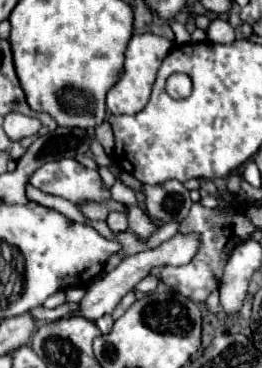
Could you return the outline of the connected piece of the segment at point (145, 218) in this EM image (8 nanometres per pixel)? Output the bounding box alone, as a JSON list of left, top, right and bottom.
[127,207,157,241]

